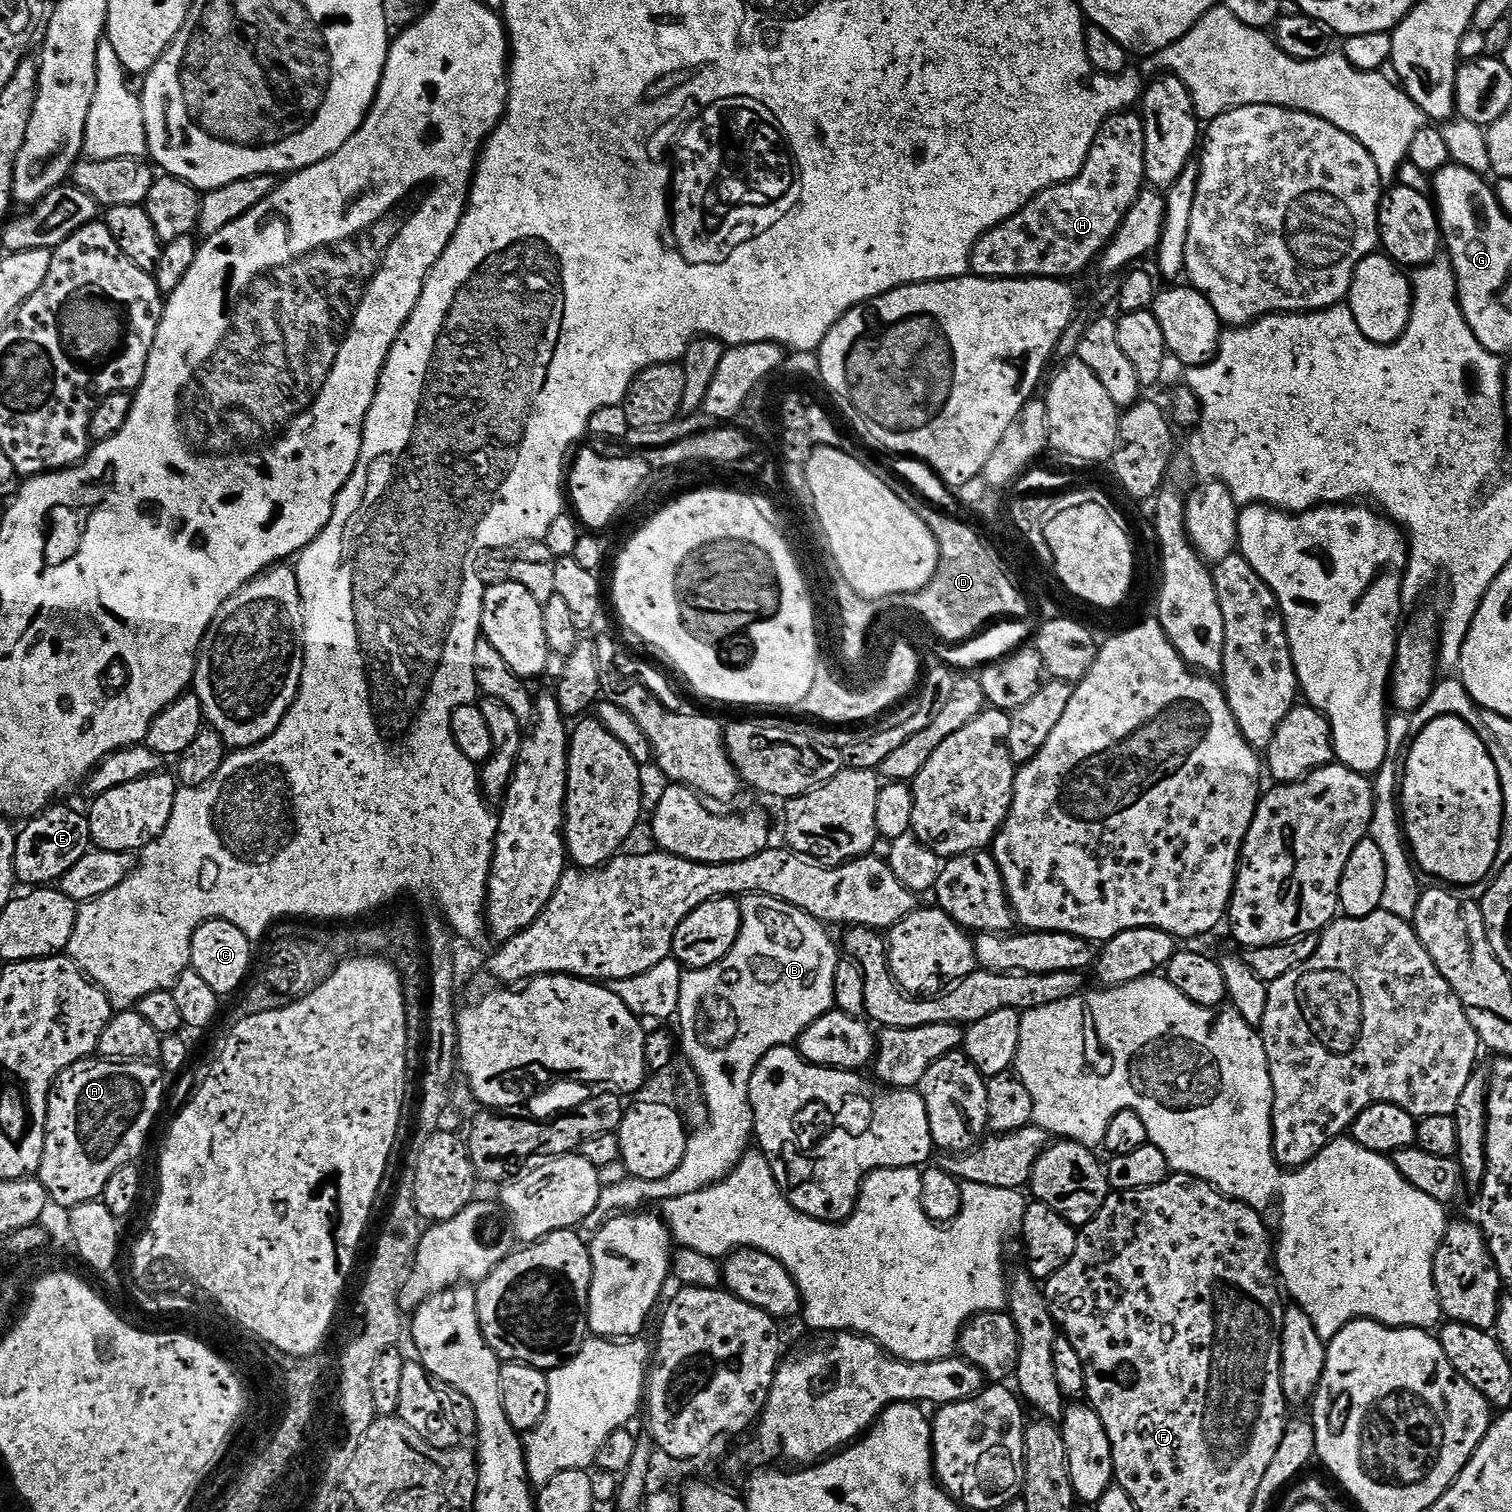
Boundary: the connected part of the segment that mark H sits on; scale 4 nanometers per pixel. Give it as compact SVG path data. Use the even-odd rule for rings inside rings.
M1125 110L1119 112L1117 116L1112 116L1098 130L1098 134L1094 138L1094 142L1090 146L1090 154L1086 158L1086 162L1082 166L1082 170L1067 184L1055 184L1053 188L1042 190L1035 198L1028 203L1022 210L1018 210L1018 214L1011 216L1004 224L999 224L996 228L991 228L989 232L984 234L976 245L972 248L972 258L970 261L970 272L974 276L983 276L985 278L1043 278L1046 280L1064 280L1072 278L1068 276L1076 276L1079 272L1084 272L1088 267L1095 265L1099 261L1105 248L1111 244L1112 239L1116 237L1116 232L1120 228L1120 223L1124 221L1124 215L1134 206L1134 202L1140 193L1145 191L1146 181L1144 178L1144 151L1146 150L1146 134L1144 133L1144 117L1135 111Z

